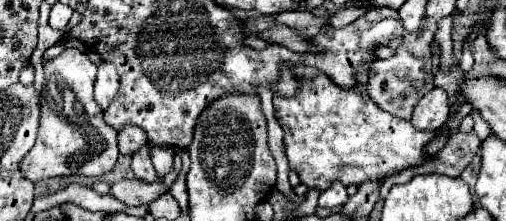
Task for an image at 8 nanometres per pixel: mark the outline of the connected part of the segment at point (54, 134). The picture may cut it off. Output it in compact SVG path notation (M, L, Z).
M67 47L59 57L45 61L45 85L41 97L39 135L33 149L23 159L23 175L37 183L49 177L85 175L101 177L109 173L119 159L117 131L103 121L103 111L93 99L93 81L97 67L89 61L87 53Z

